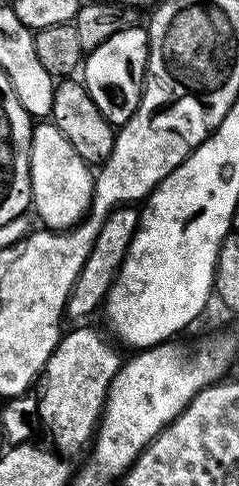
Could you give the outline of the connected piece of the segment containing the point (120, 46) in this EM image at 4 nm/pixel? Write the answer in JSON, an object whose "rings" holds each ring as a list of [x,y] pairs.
{"rings":[[[144,25],[126,26],[124,30],[115,32],[99,48],[88,51],[83,59],[83,81],[85,91],[95,100],[95,108],[103,112],[103,116],[114,128],[124,127],[131,116],[136,114],[143,83],[149,65],[149,32]]]}

